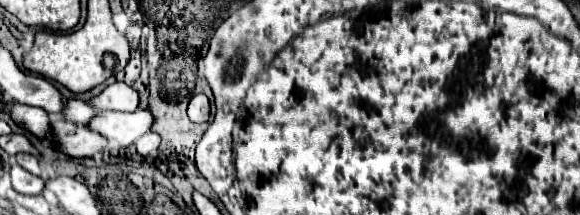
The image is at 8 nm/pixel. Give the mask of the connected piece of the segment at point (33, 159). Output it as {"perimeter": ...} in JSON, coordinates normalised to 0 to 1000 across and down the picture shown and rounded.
{"perimeter":[[[33,716],[33,726],[29,726],[29,753],[33,753],[33,772],[40,772],[47,800],[53,800],[53,809],[60,809],[60,819],[71,809],[71,772],[67,772],[67,735],[64,735],[64,726],[57,726],[57,716]]]}

